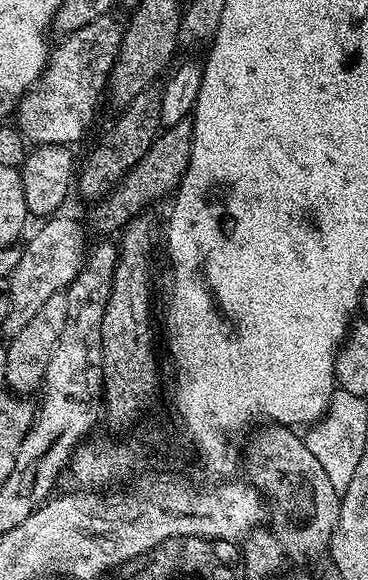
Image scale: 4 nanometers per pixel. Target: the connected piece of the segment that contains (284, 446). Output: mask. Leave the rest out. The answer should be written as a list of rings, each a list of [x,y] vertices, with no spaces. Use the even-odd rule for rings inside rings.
[[[275,423],[257,428],[247,438],[248,446],[243,446],[242,449],[242,473],[245,473],[243,476],[247,483],[256,488],[270,506],[271,512],[272,509],[276,512],[273,517],[271,514],[270,529],[282,543],[285,554],[291,560],[293,557],[296,561],[316,561],[327,554],[334,527],[338,527],[341,490],[336,489],[334,483],[330,483],[322,463],[318,463],[318,458],[310,451],[307,440],[296,433],[299,432],[295,428]]]

